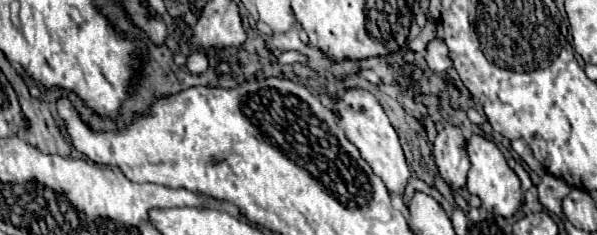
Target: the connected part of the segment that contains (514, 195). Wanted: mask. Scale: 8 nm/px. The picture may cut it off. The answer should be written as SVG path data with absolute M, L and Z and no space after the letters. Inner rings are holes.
M477 135L467 141L467 153L471 159L471 169L467 177L469 193L481 199L481 207L485 207L485 211L505 219L513 217L521 209L521 181L517 173L507 165L503 153L497 149L495 143Z

